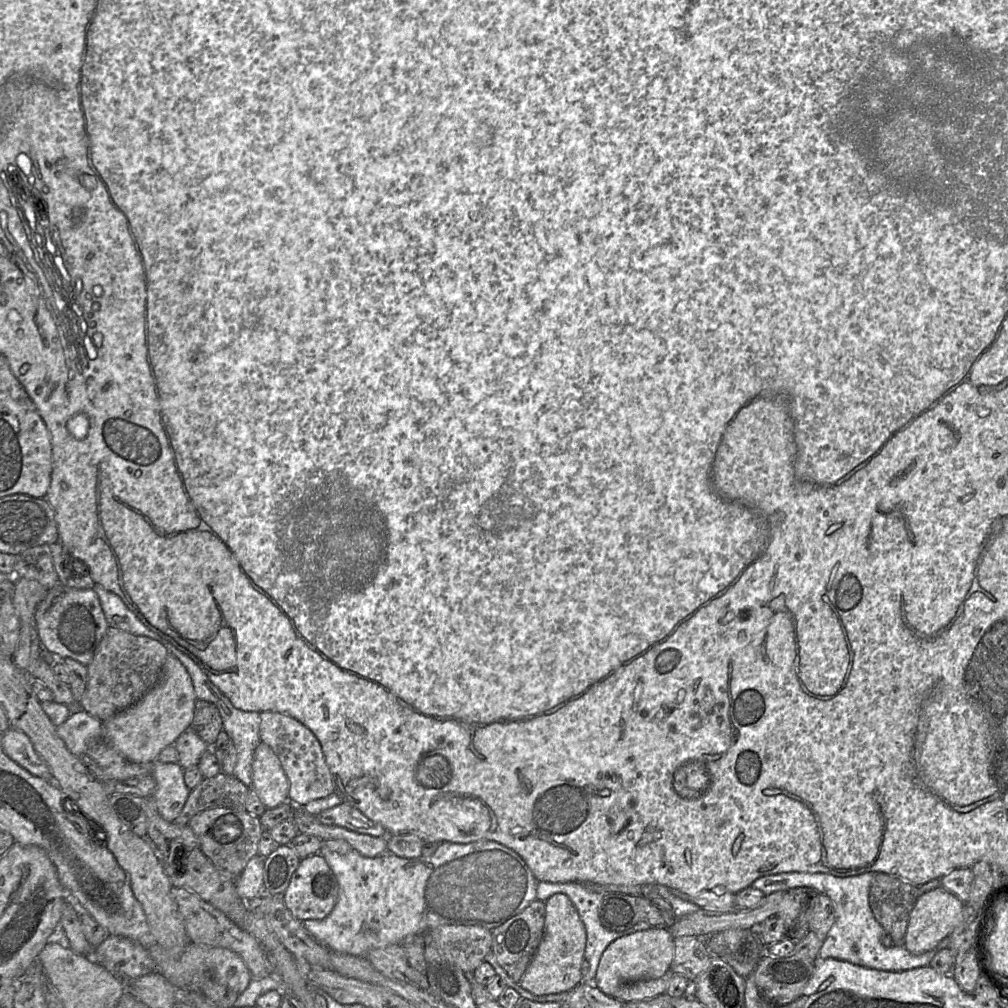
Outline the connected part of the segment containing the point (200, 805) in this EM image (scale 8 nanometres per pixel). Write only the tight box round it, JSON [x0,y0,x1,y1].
[172,772,249,826]

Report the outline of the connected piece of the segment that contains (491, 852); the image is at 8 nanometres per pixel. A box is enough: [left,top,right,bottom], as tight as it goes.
[303,840,653,983]

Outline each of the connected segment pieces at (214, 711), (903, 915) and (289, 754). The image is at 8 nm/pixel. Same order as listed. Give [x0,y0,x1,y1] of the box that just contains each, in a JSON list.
[[189,699,222,748],[869,873,918,946],[259,712,334,807]]

